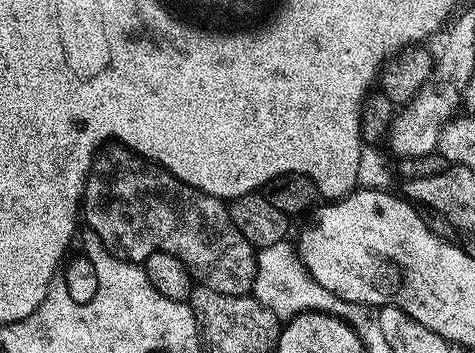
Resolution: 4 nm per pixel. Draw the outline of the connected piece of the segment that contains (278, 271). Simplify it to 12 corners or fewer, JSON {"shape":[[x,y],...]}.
{"shape":[[289,239],[257,249],[253,295],[279,321],[328,312],[333,294]]}

